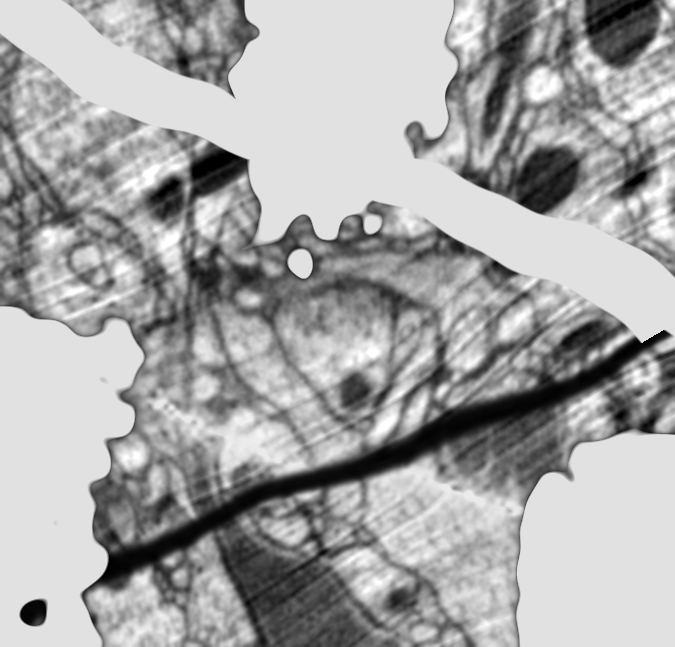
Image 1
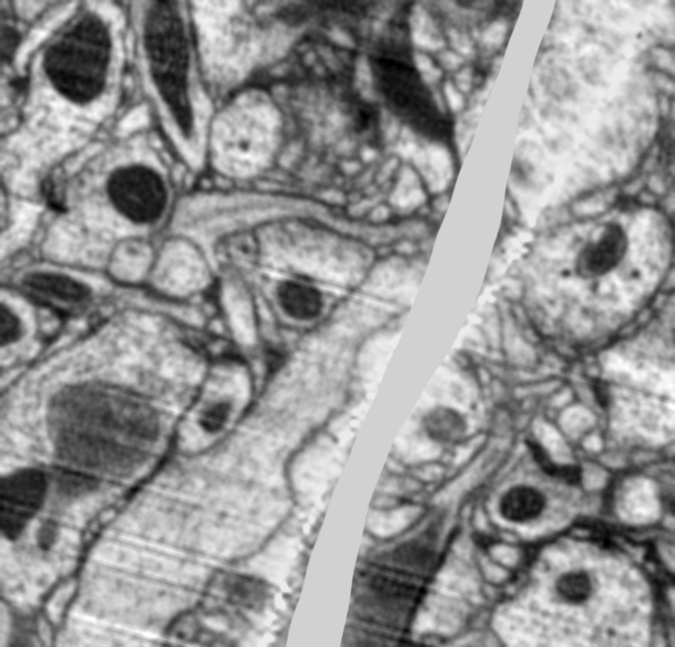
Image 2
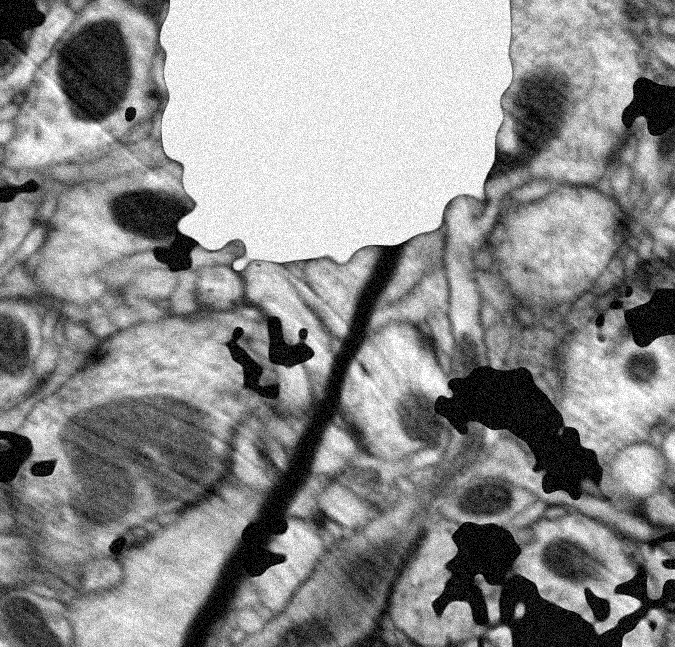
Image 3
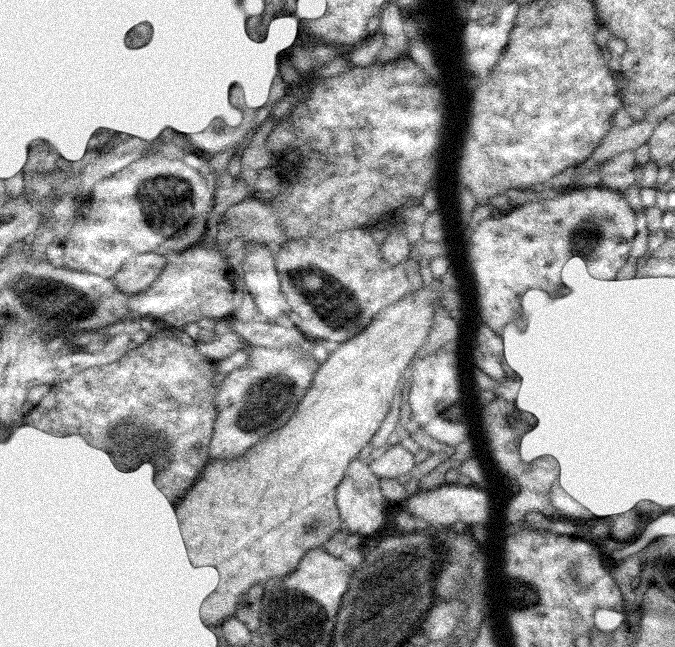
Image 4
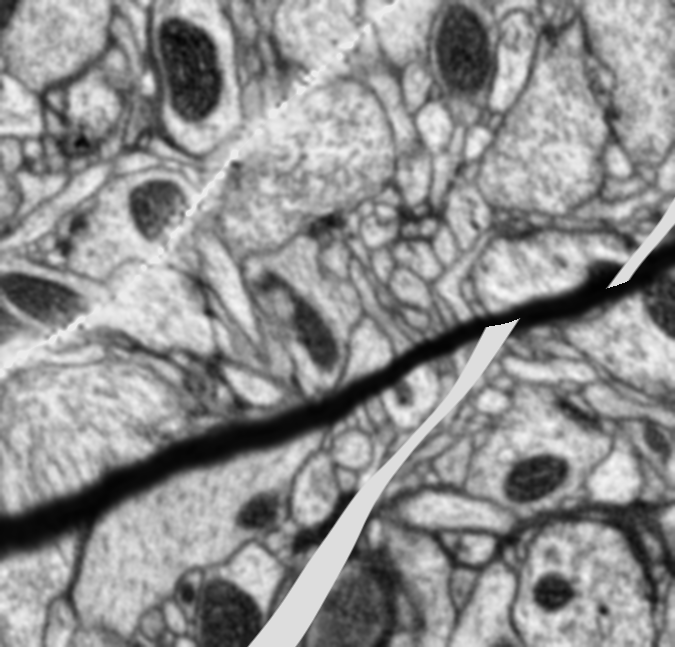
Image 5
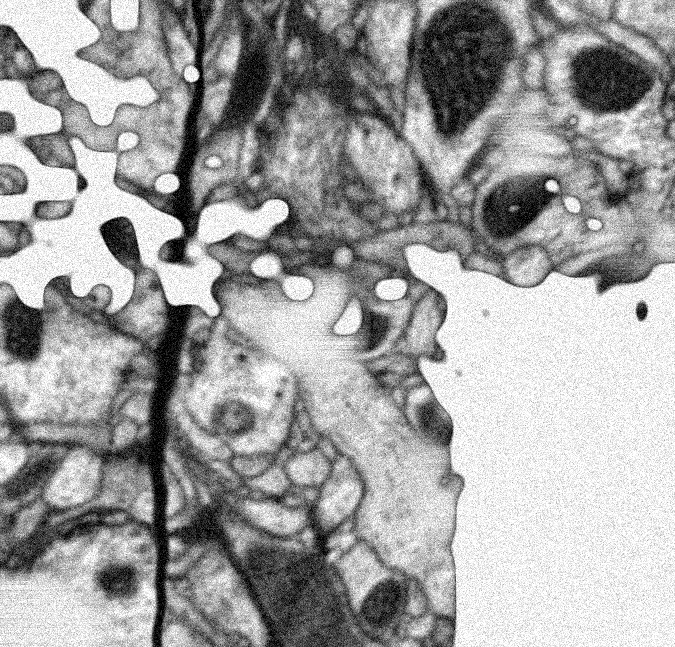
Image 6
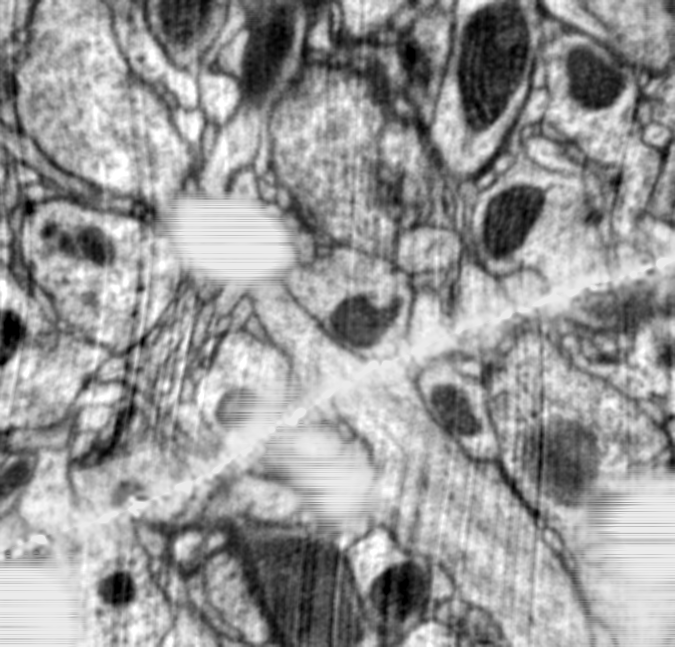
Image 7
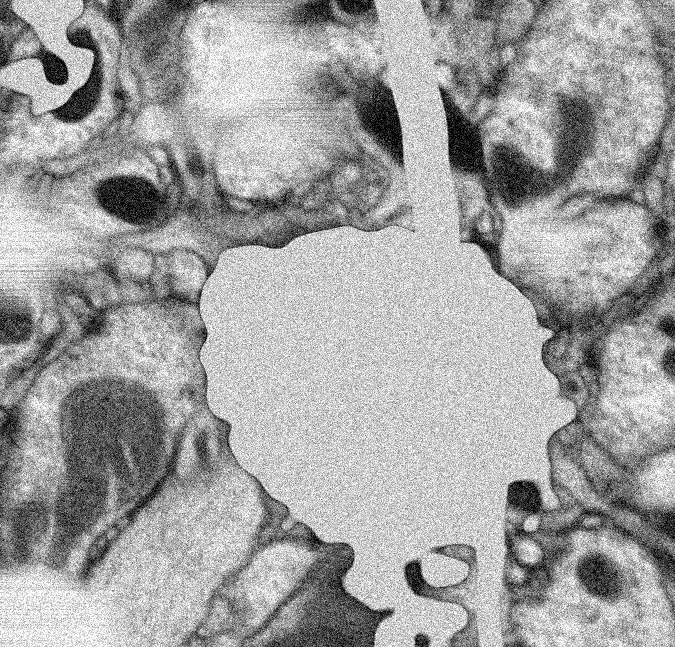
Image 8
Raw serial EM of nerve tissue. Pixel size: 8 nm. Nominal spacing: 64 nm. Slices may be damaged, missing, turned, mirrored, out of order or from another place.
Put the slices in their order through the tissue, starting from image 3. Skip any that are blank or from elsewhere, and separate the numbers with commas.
3, 8, 1, 2, 6, 7, 4, 5

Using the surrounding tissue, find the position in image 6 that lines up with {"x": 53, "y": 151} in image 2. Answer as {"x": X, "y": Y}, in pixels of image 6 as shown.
{"x": 631, "y": 152}

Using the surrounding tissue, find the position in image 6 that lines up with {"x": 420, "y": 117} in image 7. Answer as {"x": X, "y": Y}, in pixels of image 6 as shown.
{"x": 389, "y": 117}

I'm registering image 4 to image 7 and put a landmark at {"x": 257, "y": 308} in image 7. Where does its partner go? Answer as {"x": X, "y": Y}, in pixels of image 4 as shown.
{"x": 444, "y": 309}

